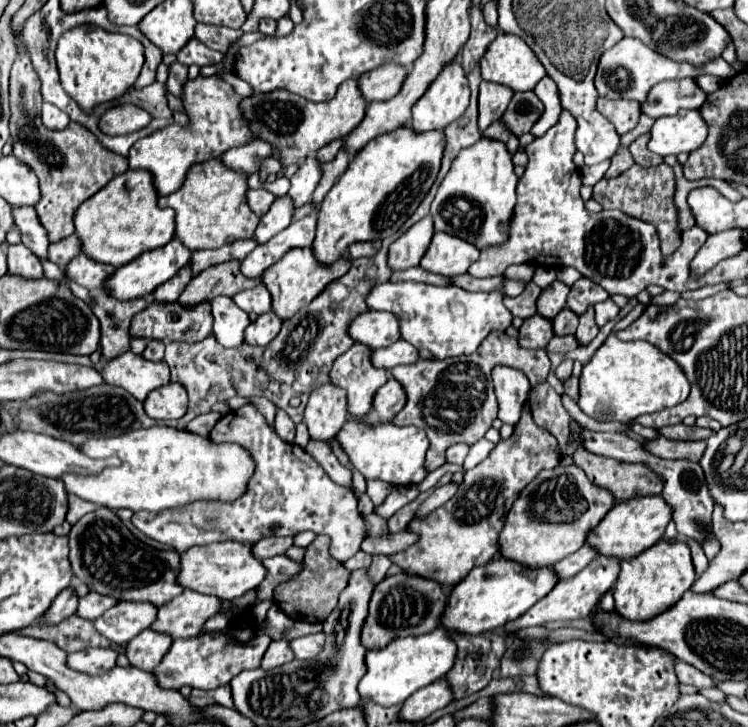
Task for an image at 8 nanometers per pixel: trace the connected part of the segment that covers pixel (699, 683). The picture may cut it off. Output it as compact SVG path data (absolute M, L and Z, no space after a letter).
M675 659L675 673L679 675L679 681L681 681L681 683L693 685L693 687L715 687L711 677L707 677L705 673L701 673L699 669L687 665L687 663L681 661L681 659Z

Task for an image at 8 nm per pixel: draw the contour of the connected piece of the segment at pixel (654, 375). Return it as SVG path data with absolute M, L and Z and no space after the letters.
M645 306L636 307L613 328L607 341L597 349L593 359L583 367L579 379L579 407L595 421L619 421L629 423L645 413L657 413L667 407L679 405L689 397L691 385L683 369L663 351L647 341L621 341L616 332L627 328L637 320Z

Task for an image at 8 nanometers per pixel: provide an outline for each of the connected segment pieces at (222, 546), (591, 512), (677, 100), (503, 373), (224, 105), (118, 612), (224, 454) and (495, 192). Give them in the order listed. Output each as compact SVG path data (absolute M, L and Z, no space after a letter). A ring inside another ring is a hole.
M225 541L225 543L211 543L211 545L187 549L187 553L181 553L177 585L181 585L183 589L203 593L203 595L219 597L223 601L225 599L231 601L255 589L255 585L259 585L263 577L265 577L265 567L259 559L251 555L251 545Z
M559 465L551 471L541 471L527 485L527 489L521 491L519 499L513 503L511 511L507 513L507 521L499 537L499 545L501 545L499 553L507 559L515 559L529 567L555 565L555 561L561 561L563 557L575 553L585 545L589 531L593 531L599 525L599 521L607 515L607 511L613 505L615 505L615 497L611 497L611 491L593 485L583 473L583 469L579 469L577 465Z
M675 79L655 85L649 99L641 105L641 111L649 117L675 115L681 109L699 109L707 99L707 93L695 83L695 79Z
M495 367L493 369L495 395L499 401L499 419L507 425L517 425L523 405L529 397L529 379L523 371L511 367Z
M203 75L189 79L187 85L183 85L181 101L189 117L189 123L185 127L171 123L145 139L139 139L129 151L129 167L151 171L159 195L177 191L183 185L191 165L221 157L225 151L253 141L251 129L247 129L247 121L243 121L243 113L239 113L239 101L243 99L223 79Z
M119 601L107 613L97 617L93 625L111 643L125 645L135 635L139 635L143 629L149 629L155 617L157 617L157 607L153 607L151 603Z
M151 427L151 429L139 429L131 431L119 437L95 437L95 441L87 441L87 445L81 445L83 453L93 459L103 457L119 457L119 467L107 467L103 473L95 473L91 477L81 477L79 473L65 473L61 481L65 483L67 493L73 493L85 501L91 501L101 507L109 507L113 511L117 509L131 509L131 511L163 511L163 509L175 509L185 507L191 501L197 499L217 499L217 501L235 501L241 497L247 489L247 481L253 475L253 459L251 455L239 447L239 445L217 445L211 443L207 437L179 431L173 427Z
M481 137L475 145L459 153L459 157L453 161L449 173L439 185L439 191L431 203L435 231L445 231L449 235L467 239L467 243L475 245L479 251L493 247L493 245L501 245L503 241L507 241L511 213L515 213L515 205L517 205L515 187L517 187L517 175L513 173L513 161L511 161L511 153L507 151L507 147L501 141L491 141L491 139ZM451 197L467 199L479 209L479 219L473 221L475 227L469 225L469 227L459 229L459 227L453 227L449 219L445 219L443 203L445 199L451 199Z

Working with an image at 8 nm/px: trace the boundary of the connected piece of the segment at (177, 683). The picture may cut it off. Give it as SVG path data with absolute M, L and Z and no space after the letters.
M207 633L201 637L177 639L165 653L163 661L153 669L153 675L161 689L179 691L183 685L203 691L217 689L221 685L227 685L235 675L239 675L245 669L259 669L269 643L271 637L265 633L257 633L255 639L251 639L249 643L237 643L223 633Z

